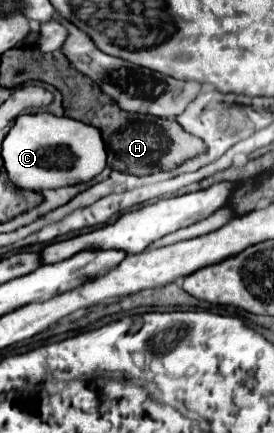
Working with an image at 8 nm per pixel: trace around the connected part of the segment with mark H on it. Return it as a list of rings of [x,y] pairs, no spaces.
[[[26,48],[26,78],[38,78],[56,86],[64,96],[66,116],[80,122],[88,122],[90,126],[96,126],[102,132],[102,140],[108,152],[108,164],[118,172],[144,176],[156,170],[170,170],[176,164],[204,152],[204,142],[188,134],[176,120],[162,120],[148,114],[132,114],[120,110],[120,106],[116,106],[112,98],[108,98],[100,88],[88,82],[88,78],[80,76],[78,70],[72,70],[72,66],[68,66],[68,60],[64,60],[58,50],[40,54],[38,50]]]

